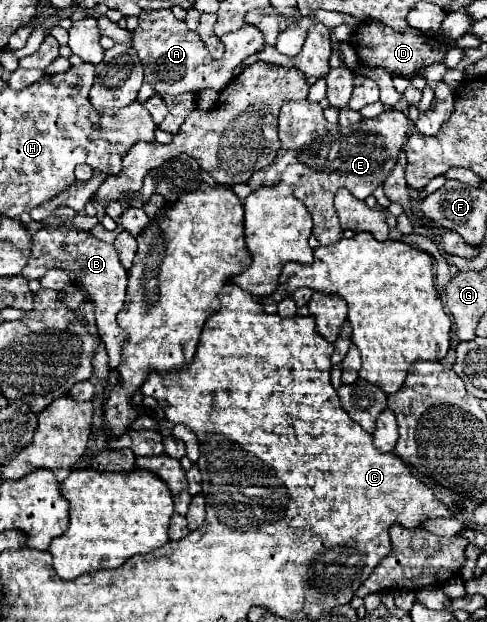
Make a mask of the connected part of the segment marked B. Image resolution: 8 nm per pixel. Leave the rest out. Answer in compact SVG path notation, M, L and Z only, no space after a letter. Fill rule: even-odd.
M48 225L32 235L32 257L22 269L22 275L28 281L40 279L48 269L54 267L66 269L72 281L88 289L88 299L96 303L96 327L108 351L108 365L110 369L116 369L116 365L120 363L120 345L124 343L124 333L120 333L116 315L124 307L126 295L126 269L120 265L118 251L114 249L114 245L102 243L92 237L88 231L80 231L76 227Z

